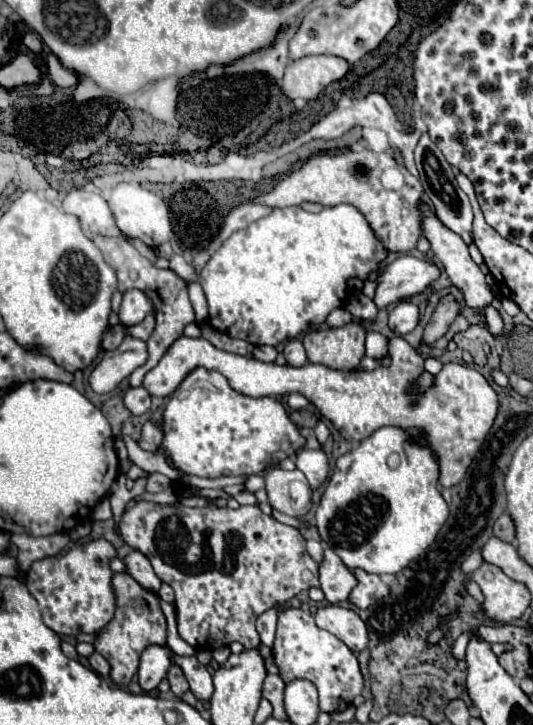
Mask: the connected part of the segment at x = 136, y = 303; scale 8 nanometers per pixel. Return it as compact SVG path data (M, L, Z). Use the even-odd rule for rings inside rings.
M130 289L124 293L122 299L122 307L118 311L118 317L124 325L132 327L144 321L144 317L152 311L152 303L150 299L140 291L140 289Z

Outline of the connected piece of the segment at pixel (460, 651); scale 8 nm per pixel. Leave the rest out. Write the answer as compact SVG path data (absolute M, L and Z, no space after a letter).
M464 633L464 635L460 635L460 637L454 641L454 657L462 659L464 653L466 653L466 647L468 647L468 643L470 643L470 639L474 639L474 637L476 637L476 633Z

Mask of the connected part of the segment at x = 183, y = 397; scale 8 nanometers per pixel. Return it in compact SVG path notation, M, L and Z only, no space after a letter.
M196 367L186 375L186 379L178 385L178 389L168 397L168 403L162 413L162 451L164 455L184 473L198 475L198 477L226 477L226 475L262 475L274 455L278 451L292 453L298 451L298 441L306 439L302 437L300 429L292 419L288 417L282 403L274 397L248 397L238 391L234 391L228 383L228 379L214 369Z

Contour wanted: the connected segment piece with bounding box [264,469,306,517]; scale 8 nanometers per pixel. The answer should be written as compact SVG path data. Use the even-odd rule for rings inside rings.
M270 469L268 473L264 473L264 481L266 481L266 491L268 491L268 503L272 505L272 509L292 515L292 517L302 517L306 513L304 511L294 511L290 505L290 483L292 481L306 481L306 477L294 469L294 471L284 471L284 469Z

